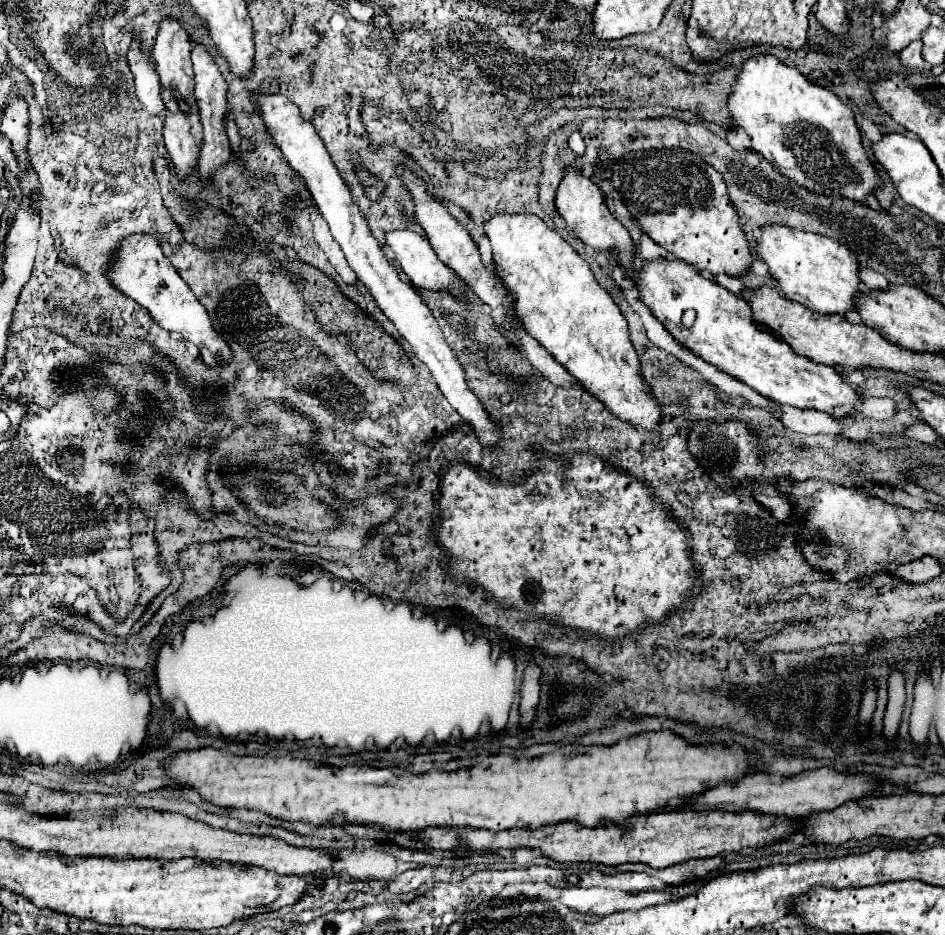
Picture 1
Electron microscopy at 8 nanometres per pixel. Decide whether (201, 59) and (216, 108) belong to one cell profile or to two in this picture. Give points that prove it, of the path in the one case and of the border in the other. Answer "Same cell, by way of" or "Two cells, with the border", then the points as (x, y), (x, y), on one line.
Same cell, by way of (211, 92)

